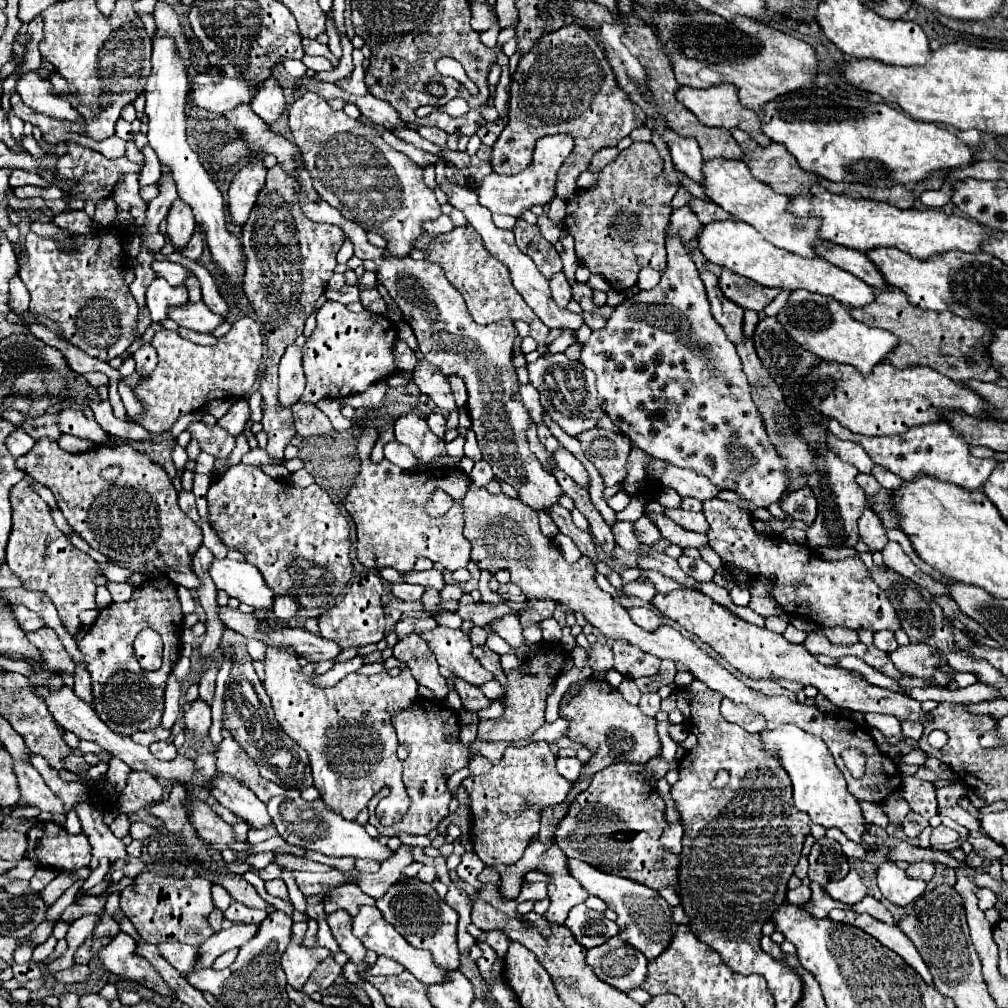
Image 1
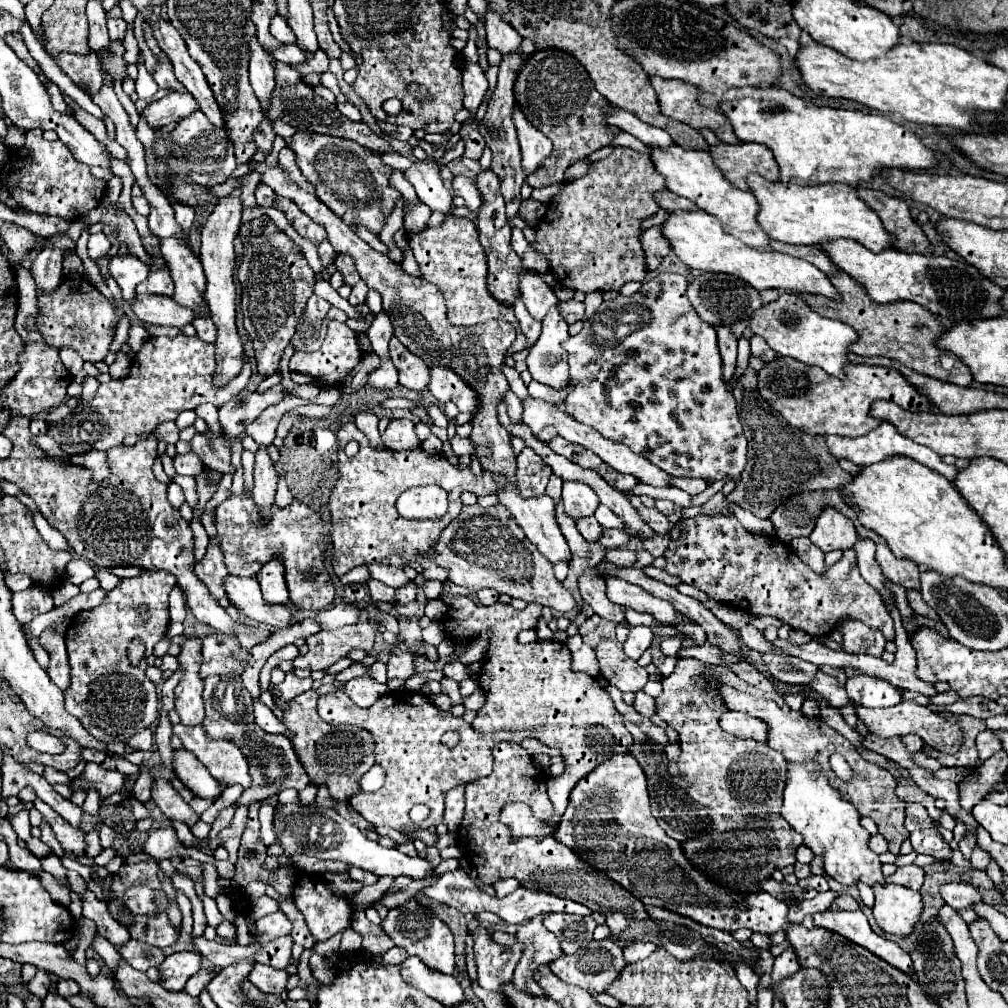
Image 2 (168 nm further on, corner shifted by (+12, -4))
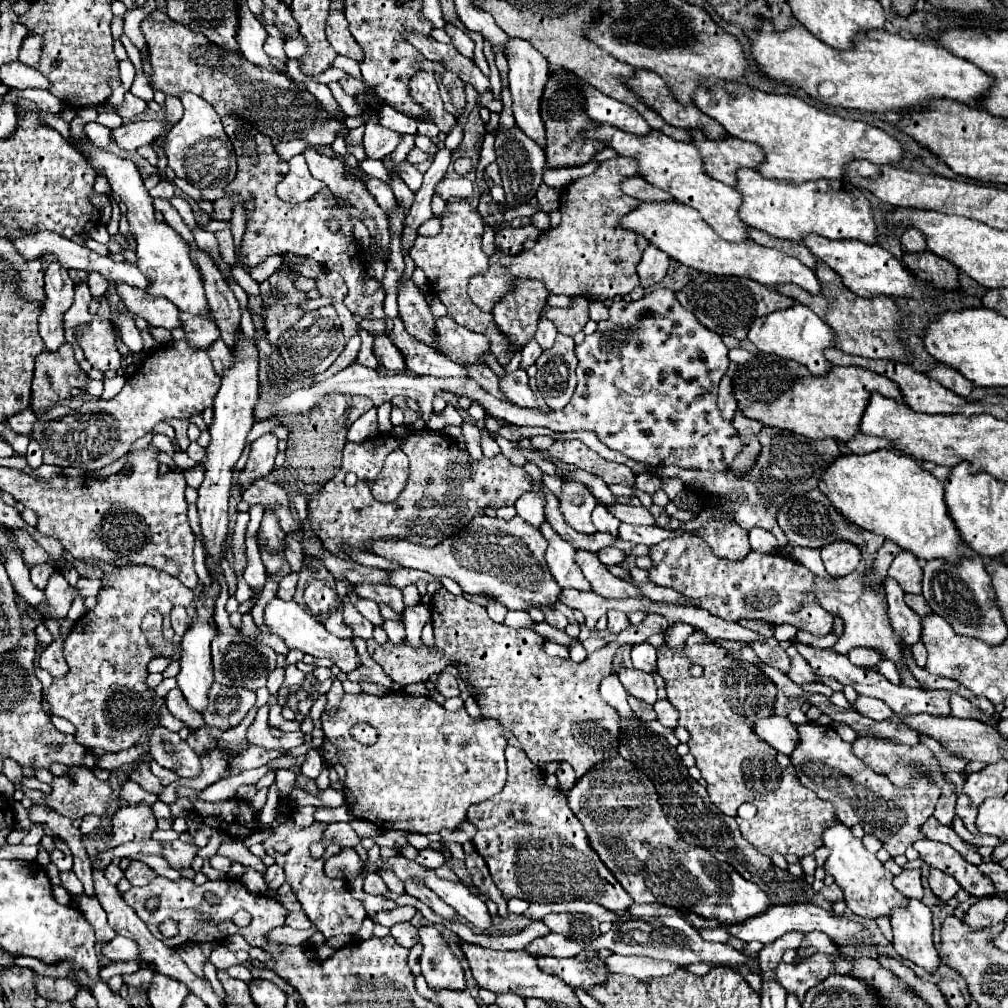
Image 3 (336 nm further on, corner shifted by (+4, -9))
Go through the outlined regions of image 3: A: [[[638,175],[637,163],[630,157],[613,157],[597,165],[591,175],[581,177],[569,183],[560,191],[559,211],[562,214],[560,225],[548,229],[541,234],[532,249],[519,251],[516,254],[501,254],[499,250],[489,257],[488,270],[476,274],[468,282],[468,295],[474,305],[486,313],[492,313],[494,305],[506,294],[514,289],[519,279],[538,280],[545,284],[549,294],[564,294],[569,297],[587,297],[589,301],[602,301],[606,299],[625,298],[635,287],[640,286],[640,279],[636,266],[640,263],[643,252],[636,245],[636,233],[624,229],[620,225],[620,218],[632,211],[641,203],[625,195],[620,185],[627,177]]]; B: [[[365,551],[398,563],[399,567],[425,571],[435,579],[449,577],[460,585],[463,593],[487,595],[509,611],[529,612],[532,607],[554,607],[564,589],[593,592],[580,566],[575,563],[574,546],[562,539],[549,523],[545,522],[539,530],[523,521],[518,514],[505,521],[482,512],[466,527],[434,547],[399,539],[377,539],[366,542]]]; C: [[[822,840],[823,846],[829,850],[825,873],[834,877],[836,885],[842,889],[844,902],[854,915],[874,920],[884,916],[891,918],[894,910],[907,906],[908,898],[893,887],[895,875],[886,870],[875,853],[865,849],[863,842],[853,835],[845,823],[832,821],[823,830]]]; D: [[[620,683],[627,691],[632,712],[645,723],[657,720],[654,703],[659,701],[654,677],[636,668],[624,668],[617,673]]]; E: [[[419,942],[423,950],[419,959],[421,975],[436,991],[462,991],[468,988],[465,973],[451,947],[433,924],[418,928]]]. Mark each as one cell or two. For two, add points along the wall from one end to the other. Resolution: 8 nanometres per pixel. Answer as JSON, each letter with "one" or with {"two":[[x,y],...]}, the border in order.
{"A":"one","B":{"two":[[540,530],[539,532],[546,541],[544,551],[545,563],[553,580],[561,589]]},"C":"one","D":{"two":[[627,694],[636,696],[652,706]]},"E":"one"}

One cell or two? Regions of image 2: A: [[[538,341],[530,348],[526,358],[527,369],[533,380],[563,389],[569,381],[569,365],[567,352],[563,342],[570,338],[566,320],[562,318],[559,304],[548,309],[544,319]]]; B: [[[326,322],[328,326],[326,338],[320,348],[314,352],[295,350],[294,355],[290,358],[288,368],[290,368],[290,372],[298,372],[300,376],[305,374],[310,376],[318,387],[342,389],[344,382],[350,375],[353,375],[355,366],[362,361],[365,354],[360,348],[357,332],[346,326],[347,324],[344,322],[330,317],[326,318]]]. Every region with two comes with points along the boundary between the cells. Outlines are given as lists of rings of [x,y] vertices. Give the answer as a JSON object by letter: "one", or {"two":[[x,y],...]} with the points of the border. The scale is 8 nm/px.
{"A":"one","B":"one"}

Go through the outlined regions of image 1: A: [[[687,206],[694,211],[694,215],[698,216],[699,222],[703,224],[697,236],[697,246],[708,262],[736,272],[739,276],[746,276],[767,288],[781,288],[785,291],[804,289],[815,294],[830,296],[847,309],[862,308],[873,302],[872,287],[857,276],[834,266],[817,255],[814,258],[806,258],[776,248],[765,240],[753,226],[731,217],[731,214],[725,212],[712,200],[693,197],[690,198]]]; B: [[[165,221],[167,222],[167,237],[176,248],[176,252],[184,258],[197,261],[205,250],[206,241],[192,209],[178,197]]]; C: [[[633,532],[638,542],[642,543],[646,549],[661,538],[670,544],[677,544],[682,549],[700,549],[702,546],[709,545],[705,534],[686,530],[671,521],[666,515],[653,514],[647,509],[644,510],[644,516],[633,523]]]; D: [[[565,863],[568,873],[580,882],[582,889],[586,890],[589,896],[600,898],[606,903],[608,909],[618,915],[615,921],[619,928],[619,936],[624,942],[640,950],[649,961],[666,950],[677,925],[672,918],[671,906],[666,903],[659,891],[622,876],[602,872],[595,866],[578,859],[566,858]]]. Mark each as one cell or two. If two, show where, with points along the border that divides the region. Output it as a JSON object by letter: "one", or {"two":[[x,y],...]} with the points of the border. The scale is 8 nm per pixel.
{"A":{"two":[[731,217],[715,218],[703,225]]},"B":{"two":[[197,225],[190,236],[187,246],[179,252]]},"C":{"two":[[644,515],[653,523],[661,537]]},"D":"one"}

